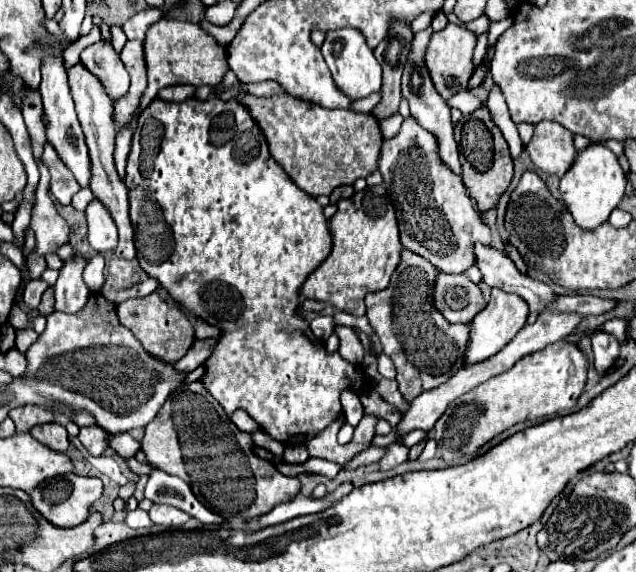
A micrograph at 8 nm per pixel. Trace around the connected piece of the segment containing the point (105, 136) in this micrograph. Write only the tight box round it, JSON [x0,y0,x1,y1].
[67,64,135,260]

